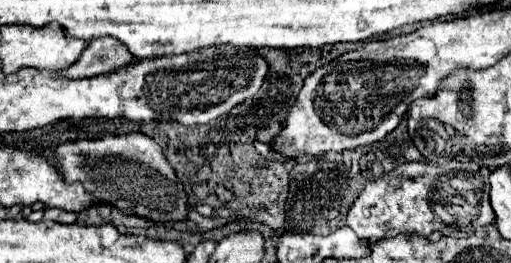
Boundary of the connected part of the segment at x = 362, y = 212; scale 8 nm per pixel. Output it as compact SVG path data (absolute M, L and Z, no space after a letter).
M405 162L391 172L377 176L363 188L347 214L347 226L359 230L359 238L367 238L373 230L373 240L379 240L385 234L399 234L403 230L421 232L425 236L433 230L443 234L453 234L457 230L457 236L461 238L467 232L475 232L477 228L495 222L495 214L487 198L489 174L491 172L477 162Z

